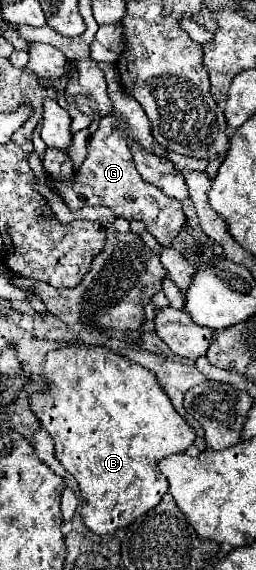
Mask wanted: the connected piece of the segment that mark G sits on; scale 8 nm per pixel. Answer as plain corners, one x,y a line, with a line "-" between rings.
124,90
110,94
112,114
102,118
100,128
96,134
88,138
88,156
82,162
80,170
72,178
72,182
56,180
64,202
72,208
86,208
86,206
108,206
116,216
126,220
142,220
146,230
164,246
172,246
180,230
186,226
186,216
182,212
182,204
174,198
168,198
158,186
146,182
140,172
136,170
132,158
132,144
152,152
152,154
168,154
162,144
152,138
152,124
140,104
128,96

